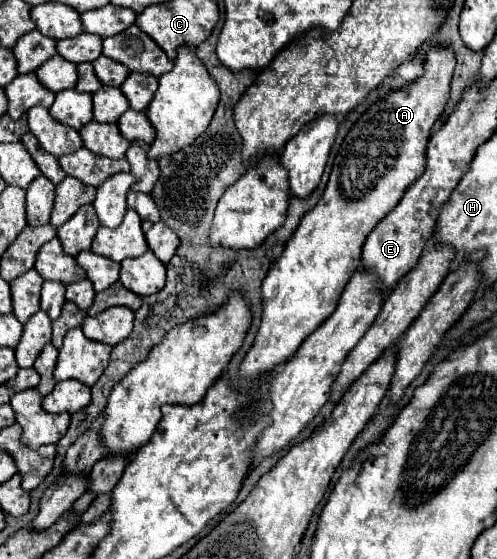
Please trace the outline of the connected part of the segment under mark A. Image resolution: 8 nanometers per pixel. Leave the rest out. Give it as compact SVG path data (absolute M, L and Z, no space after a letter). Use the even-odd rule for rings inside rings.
M432 47L426 53L424 61L424 73L414 83L400 87L396 91L390 91L388 95L380 97L376 103L372 103L366 113L352 125L348 135L344 137L338 155L334 159L334 167L330 173L330 181L324 189L324 195L316 203L314 209L310 209L298 229L294 231L292 239L286 243L280 259L272 265L270 273L266 275L262 283L262 323L256 333L254 345L248 351L248 355L242 361L240 373L246 377L258 377L270 369L274 369L280 363L286 363L300 343L316 331L336 309L338 299L354 275L354 271L360 267L360 255L362 245L368 237L368 233L376 227L380 219L384 219L402 199L404 191L424 173L426 169L426 145L430 139L432 125L440 117L440 113L446 107L446 101L450 97L450 79L456 65L456 57L452 49L448 47Z

